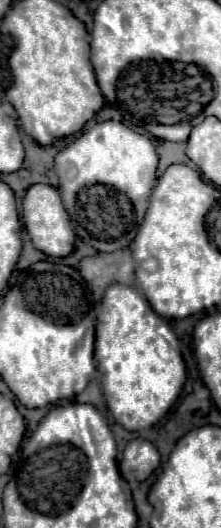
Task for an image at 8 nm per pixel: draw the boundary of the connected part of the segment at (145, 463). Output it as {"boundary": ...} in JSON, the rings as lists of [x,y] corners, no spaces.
{"boundary":[[[133,439],[125,447],[123,459],[119,463],[119,469],[129,483],[145,481],[157,467],[159,467],[159,451],[145,439]]]}

